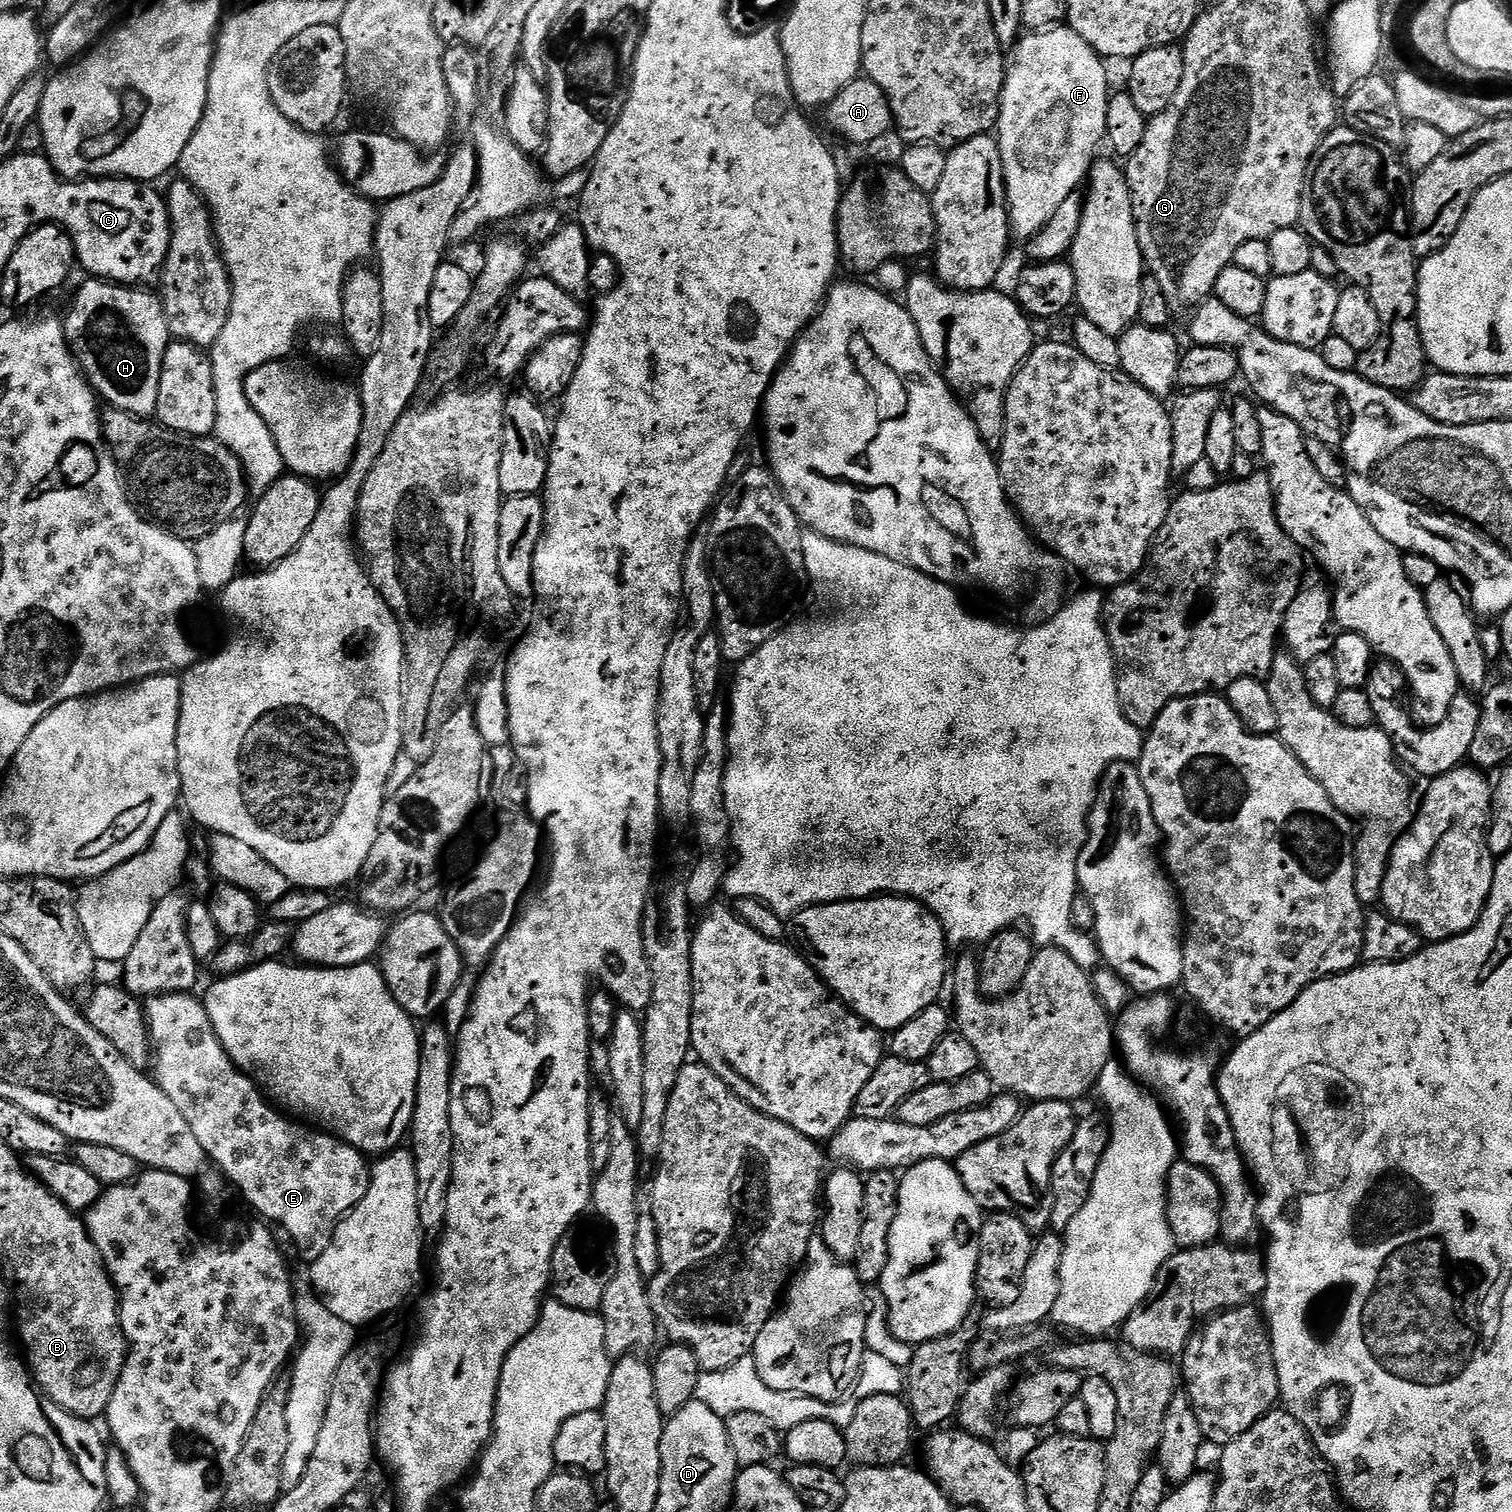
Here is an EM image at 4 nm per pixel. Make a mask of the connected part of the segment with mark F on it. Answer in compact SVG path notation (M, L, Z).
M1053 26L1043 30L1029 31L1020 38L1015 45L1014 51L1016 53L1013 56L1011 53L1010 63L1006 68L1003 94L1000 95L998 139L1000 141L1000 157L1004 163L1004 189L1008 192L1008 219L1011 220L1013 233L1017 237L1031 238L1040 233L1042 226L1046 226L1046 222L1050 222L1050 217L1057 212L1059 204L1065 198L1070 198L1070 194L1077 192L1081 185L1087 181L1092 165L1098 159L1096 151L1099 150L1100 144L1102 148L1108 135L1106 130L1106 112L1108 110L1110 91L1108 92L1108 72L1104 69L1105 61L1100 53L1094 51L1070 26Z

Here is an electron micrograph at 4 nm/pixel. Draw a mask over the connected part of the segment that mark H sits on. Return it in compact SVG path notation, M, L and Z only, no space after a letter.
M95 278L85 279L85 284L76 292L68 317L63 317L64 337L92 391L105 405L129 412L131 416L152 418L158 406L158 386L162 382L162 358L170 343L167 318L161 297L144 286L113 284Z

